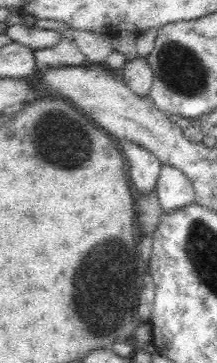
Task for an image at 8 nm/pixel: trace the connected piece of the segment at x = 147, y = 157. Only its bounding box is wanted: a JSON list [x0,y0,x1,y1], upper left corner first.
[117,139,162,195]

